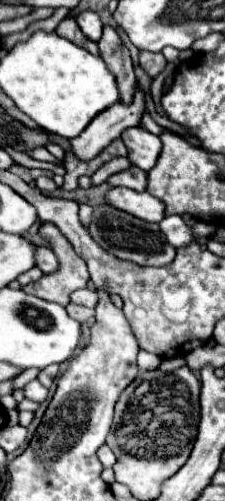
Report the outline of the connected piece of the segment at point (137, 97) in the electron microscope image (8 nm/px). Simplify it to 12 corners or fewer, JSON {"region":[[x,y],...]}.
{"region":[[146,94],[102,110],[70,140],[82,160],[94,158],[126,128],[138,126]]}

